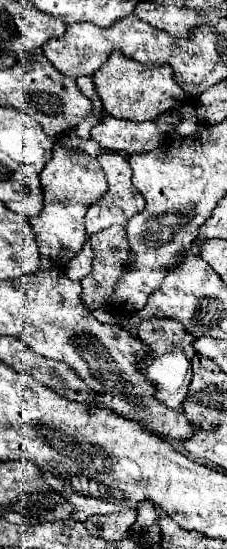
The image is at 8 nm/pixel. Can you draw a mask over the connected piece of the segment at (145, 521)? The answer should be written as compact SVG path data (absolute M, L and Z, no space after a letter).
M146 500L144 504L140 504L140 508L138 508L138 518L136 518L134 526L130 526L130 532L152 526L152 524L156 522L156 518L158 518L158 516L156 516L156 506L154 506L154 504L148 504L148 500Z

